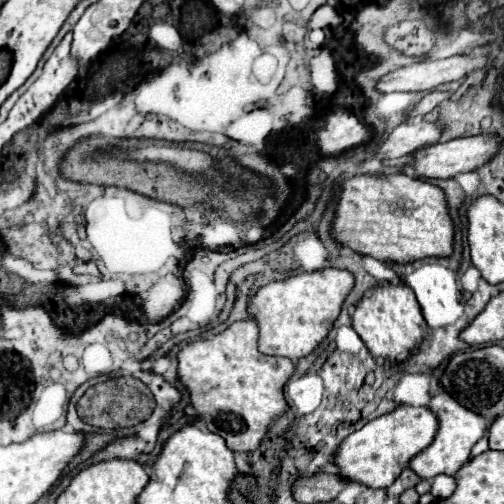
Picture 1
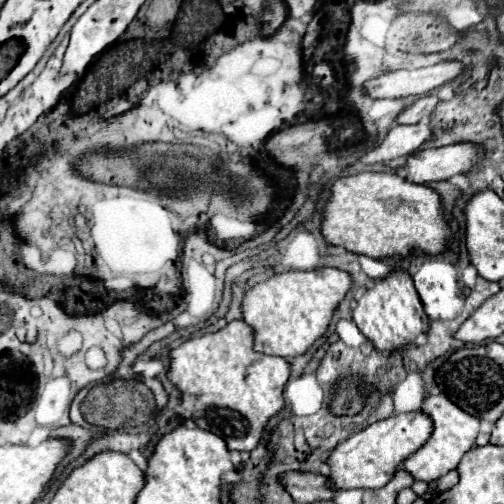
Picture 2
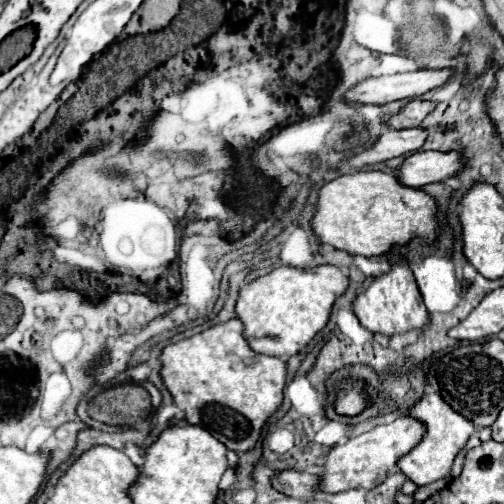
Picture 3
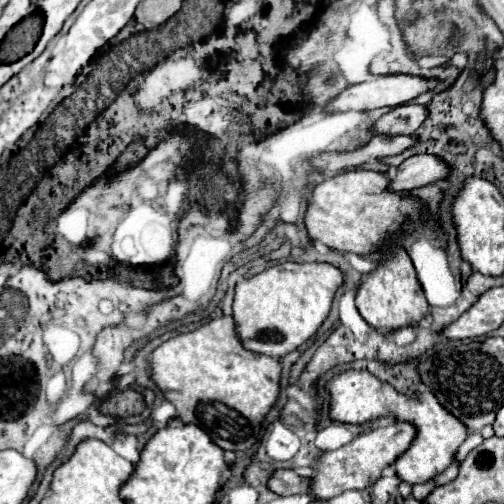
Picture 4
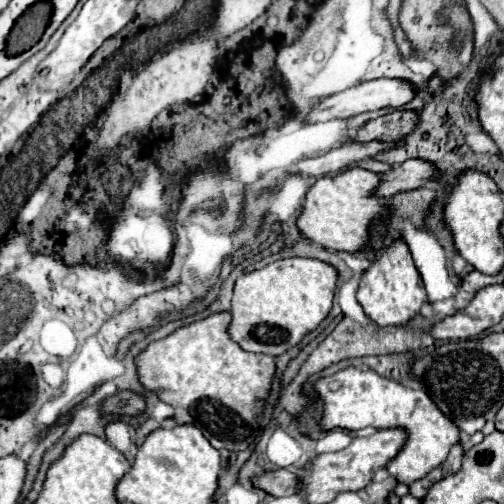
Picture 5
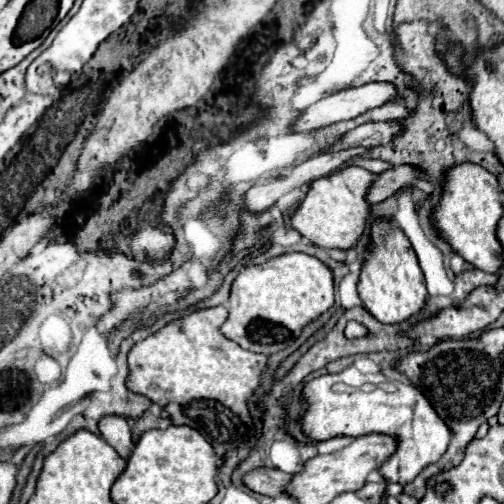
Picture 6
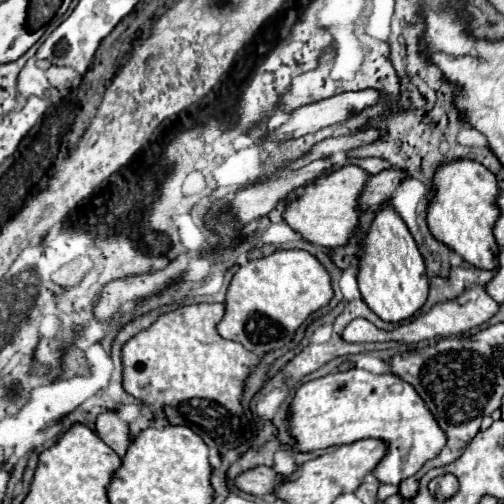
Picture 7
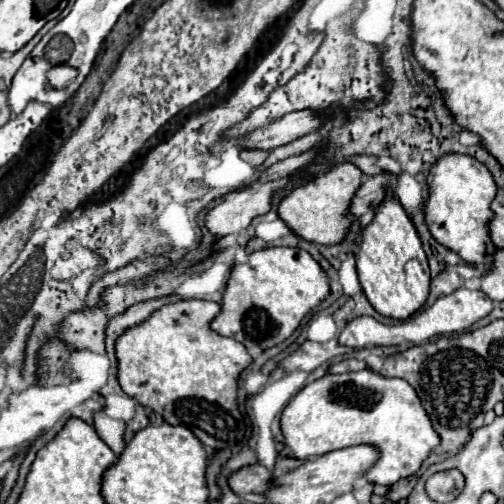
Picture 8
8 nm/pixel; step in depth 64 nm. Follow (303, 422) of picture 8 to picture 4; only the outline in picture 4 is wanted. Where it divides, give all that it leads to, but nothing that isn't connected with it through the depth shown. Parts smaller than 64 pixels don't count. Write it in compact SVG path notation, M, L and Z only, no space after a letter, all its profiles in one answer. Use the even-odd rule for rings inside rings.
M348 370L328 384L328 392L332 394L330 416L338 422L350 424L364 424L382 416L394 416L396 420L408 420L416 426L416 438L412 446L394 462L396 474L410 484L424 484L432 480L436 474L442 474L454 460L458 446L466 440L468 428L450 414L432 392L420 392L412 396L398 394L390 384L380 382L366 370Z

